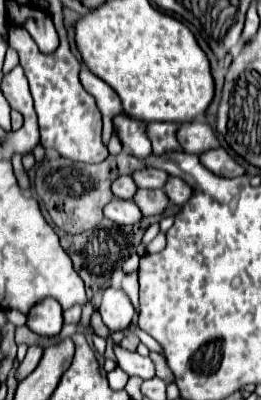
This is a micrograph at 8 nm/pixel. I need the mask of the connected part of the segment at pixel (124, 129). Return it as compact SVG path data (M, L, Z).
M115 115L113 117L113 129L115 129L123 149L129 155L133 155L141 161L145 161L149 157L151 141L149 141L149 137L145 137L143 123L139 123L135 119L129 119L125 115Z

